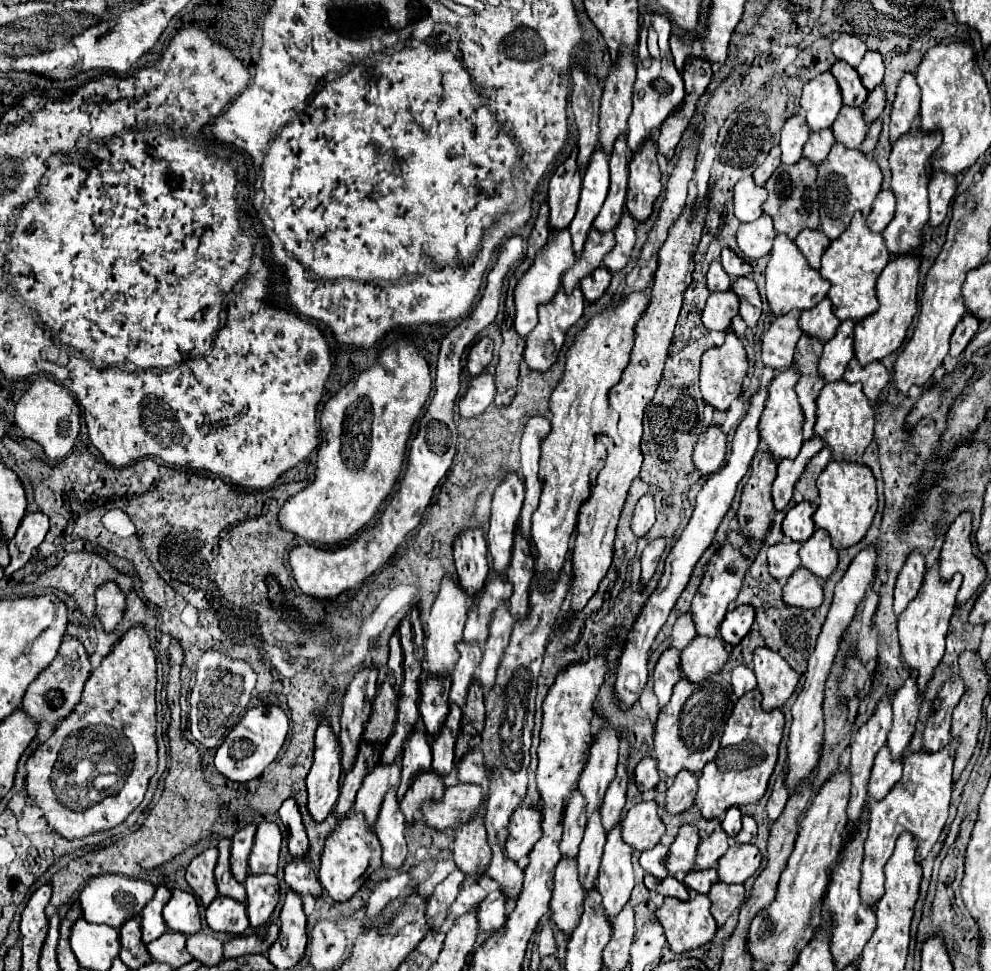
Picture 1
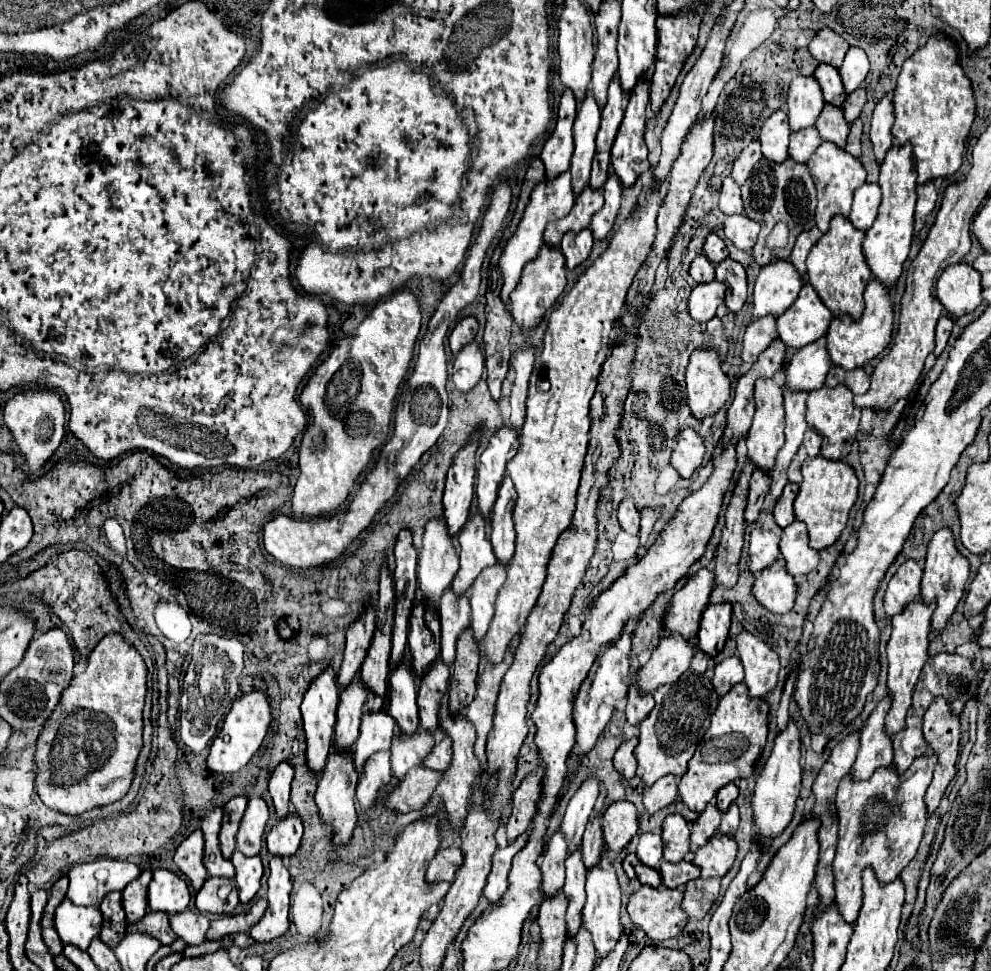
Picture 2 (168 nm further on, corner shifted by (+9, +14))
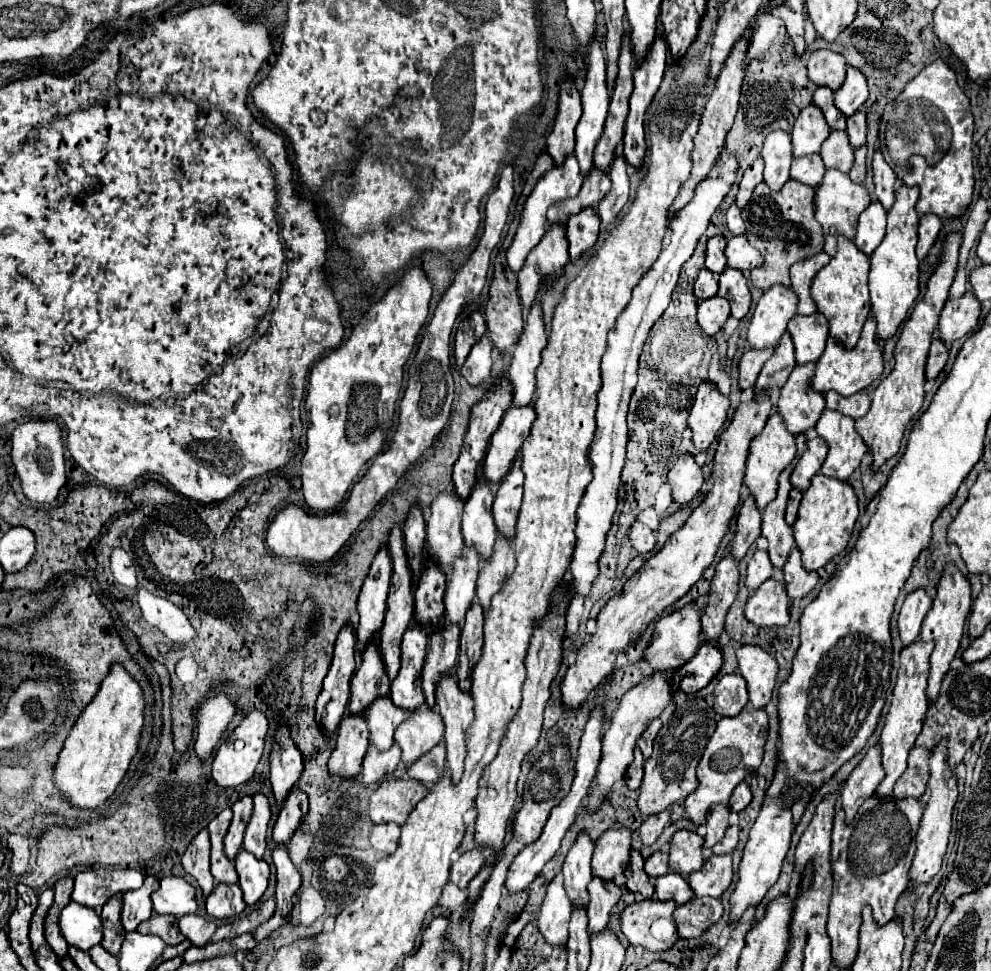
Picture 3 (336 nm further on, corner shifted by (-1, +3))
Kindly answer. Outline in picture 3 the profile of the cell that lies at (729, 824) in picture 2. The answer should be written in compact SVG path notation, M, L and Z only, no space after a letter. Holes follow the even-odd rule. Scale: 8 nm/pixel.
M734 824L734 826L730 826L728 830L726 830L726 836L716 844L716 848L712 848L712 852L714 854L732 854L732 850L736 848L736 844L738 844L738 826Z

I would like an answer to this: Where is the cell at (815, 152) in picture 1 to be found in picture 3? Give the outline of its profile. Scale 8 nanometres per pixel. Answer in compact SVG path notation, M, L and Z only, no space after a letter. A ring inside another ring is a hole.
M804 156L800 160L792 160L790 168L790 178L796 182L802 182L806 186L816 186L820 184L826 168L820 164L820 156Z

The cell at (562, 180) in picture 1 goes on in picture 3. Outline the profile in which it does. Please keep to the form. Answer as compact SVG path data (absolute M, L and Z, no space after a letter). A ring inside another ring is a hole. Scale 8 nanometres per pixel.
M566 78L560 84L560 100L558 100L558 112L554 118L554 128L548 136L548 154L554 158L556 164L562 164L566 154L574 152L576 140L574 140L574 128L582 116L580 106L580 94L570 78Z

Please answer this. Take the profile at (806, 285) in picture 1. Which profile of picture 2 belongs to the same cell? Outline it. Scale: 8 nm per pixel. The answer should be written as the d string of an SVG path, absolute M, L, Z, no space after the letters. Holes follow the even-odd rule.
M772 259L770 265L760 269L754 285L754 317L764 317L768 313L782 315L798 297L804 287L802 275L786 259Z

